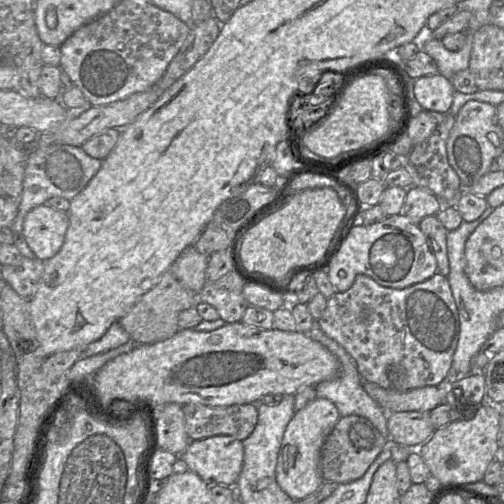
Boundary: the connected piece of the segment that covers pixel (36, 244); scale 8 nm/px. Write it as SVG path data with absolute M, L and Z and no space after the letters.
M46 203L31 209L24 219L24 238L36 257L42 261L55 256L62 247L69 226L67 212Z

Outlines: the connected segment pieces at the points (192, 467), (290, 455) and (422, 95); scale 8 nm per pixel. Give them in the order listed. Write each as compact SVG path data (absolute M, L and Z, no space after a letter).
M232 436L191 441L178 456L177 470L196 473L208 486L234 487L243 466L243 442Z
M316 398L297 411L290 420L278 453L276 480L280 488L293 500L302 500L310 496L325 482L321 472L321 451L340 417L333 402L326 398Z
M440 73L417 78L413 83L415 99L422 109L442 114L449 113L454 91L451 81Z

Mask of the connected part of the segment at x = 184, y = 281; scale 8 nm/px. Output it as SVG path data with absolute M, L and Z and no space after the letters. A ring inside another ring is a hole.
M188 246L172 263L170 271L185 288L199 293L207 282L207 267L208 256Z

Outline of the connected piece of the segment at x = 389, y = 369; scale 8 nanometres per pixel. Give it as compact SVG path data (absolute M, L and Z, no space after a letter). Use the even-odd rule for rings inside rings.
M437 272L429 279L403 289L381 286L359 274L348 290L335 292L327 299L318 325L353 358L363 381L401 392L441 384L452 366L460 334L458 309L448 279Z

